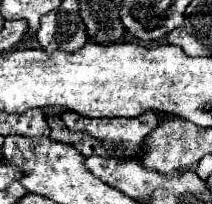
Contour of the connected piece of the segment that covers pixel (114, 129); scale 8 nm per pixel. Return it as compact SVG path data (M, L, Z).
M71 110L61 114L61 120L65 126L73 132L85 132L101 142L105 142L109 148L115 144L121 144L123 158L137 156L137 150L143 142L143 138L157 128L159 118L153 112L145 112L137 118L81 118L79 114L73 114Z

